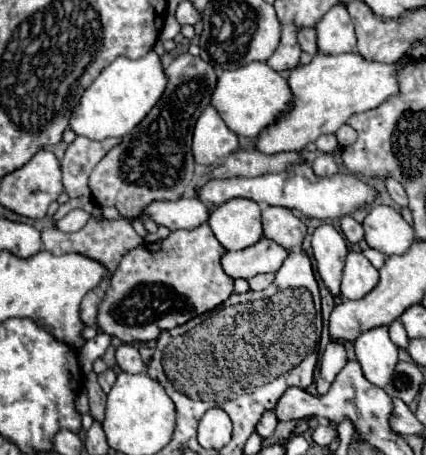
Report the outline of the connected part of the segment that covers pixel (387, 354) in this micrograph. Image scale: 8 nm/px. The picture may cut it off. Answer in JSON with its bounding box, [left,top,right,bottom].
[355,326,397,388]

